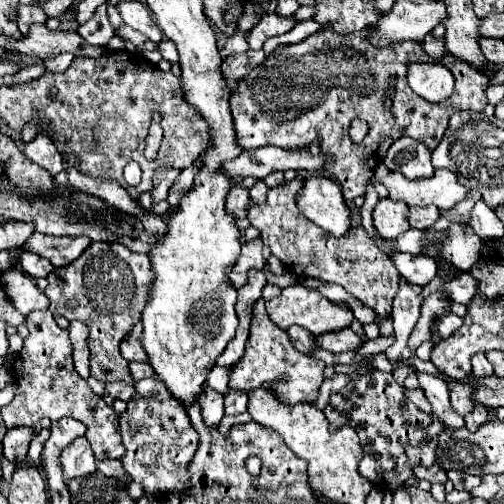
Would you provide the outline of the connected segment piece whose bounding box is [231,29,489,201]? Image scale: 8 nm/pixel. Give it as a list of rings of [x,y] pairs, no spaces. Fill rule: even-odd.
[[[325,29],[295,45],[277,47],[271,57],[265,57],[265,61],[231,91],[231,115],[239,145],[245,151],[267,145],[297,149],[307,147],[319,135],[321,151],[335,157],[335,163],[329,163],[325,173],[341,185],[343,197],[353,201],[355,197],[365,195],[367,179],[373,175],[393,141],[407,135],[419,139],[429,149],[435,149],[453,113],[465,109],[481,111],[487,105],[485,87],[489,85],[489,79],[469,63],[451,55],[441,59],[455,77],[455,89],[447,101],[431,103],[413,93],[405,79],[407,63],[431,61],[421,49],[421,43],[403,41],[377,49],[367,43],[365,35],[365,29],[347,35]],[[391,73],[397,75],[393,107],[383,107],[381,95],[389,89]],[[353,119],[363,119],[369,125],[367,137],[361,143],[355,143],[349,137]]]

